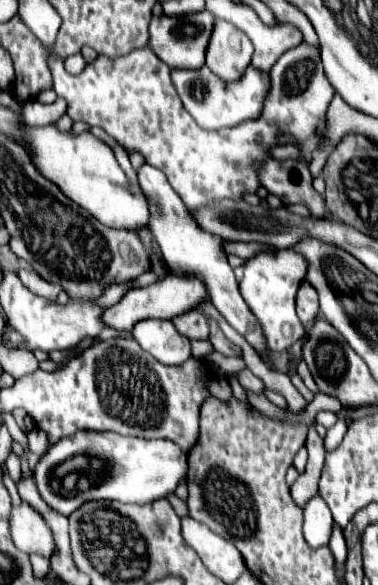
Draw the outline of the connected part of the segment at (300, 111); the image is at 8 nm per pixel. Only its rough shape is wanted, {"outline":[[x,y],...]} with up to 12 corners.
{"outline":[[306,43],[262,115],[206,131],[150,47],[50,61],[68,117],[160,169],[192,211],[242,201],[280,135],[316,139],[334,87]]}

